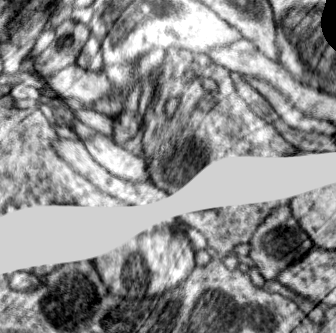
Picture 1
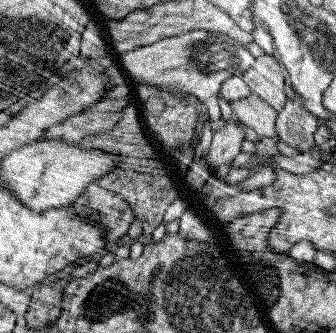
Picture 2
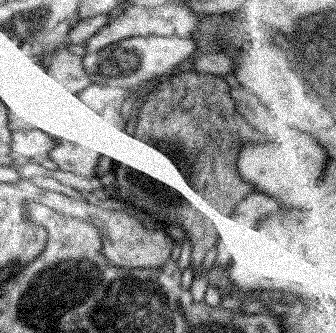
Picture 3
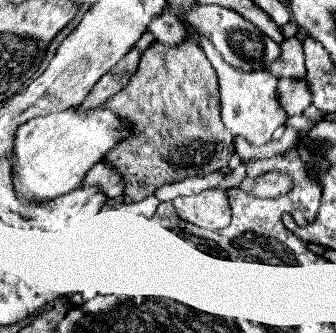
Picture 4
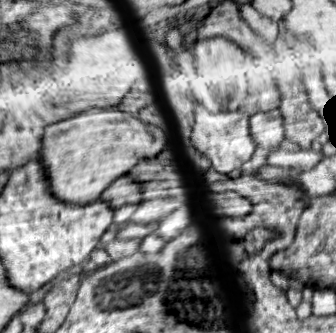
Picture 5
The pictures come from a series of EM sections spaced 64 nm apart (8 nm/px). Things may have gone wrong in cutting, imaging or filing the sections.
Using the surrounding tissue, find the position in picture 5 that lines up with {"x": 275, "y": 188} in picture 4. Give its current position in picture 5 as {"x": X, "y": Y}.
{"x": 239, "y": 210}

